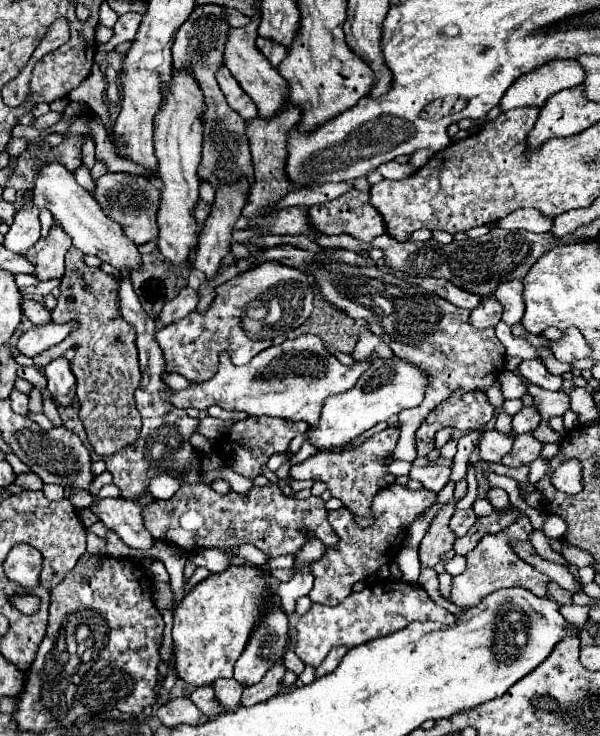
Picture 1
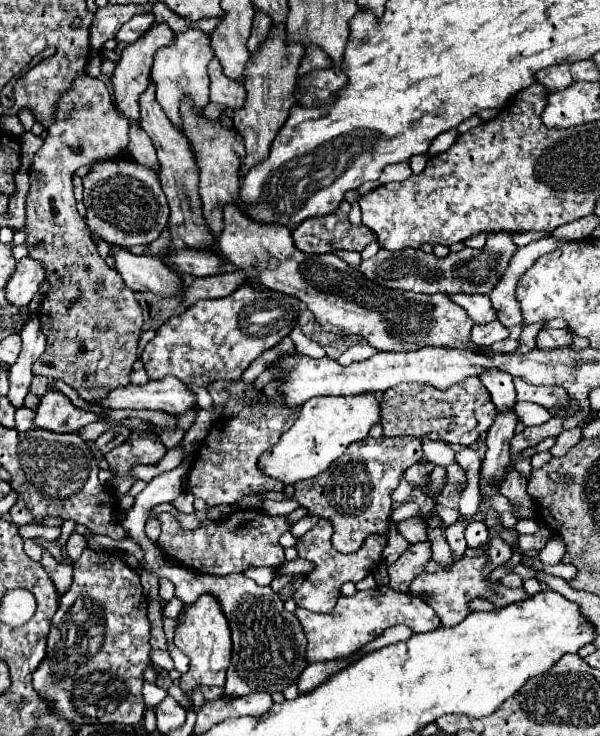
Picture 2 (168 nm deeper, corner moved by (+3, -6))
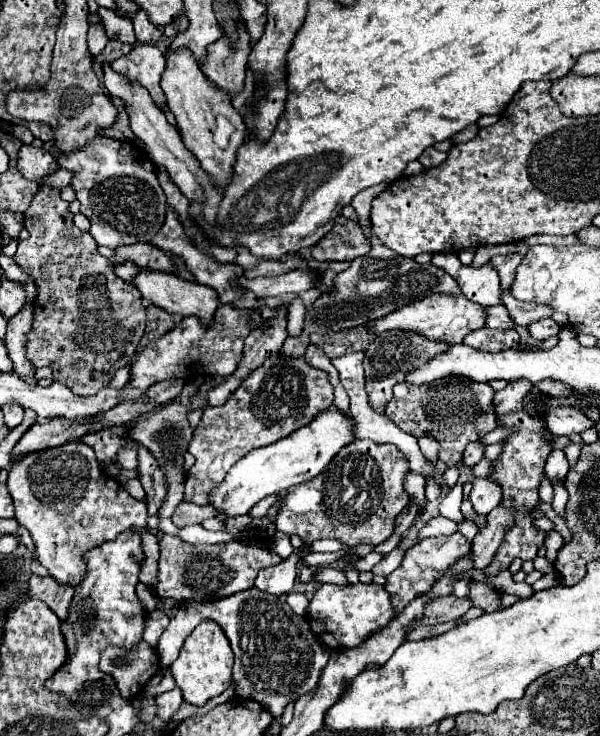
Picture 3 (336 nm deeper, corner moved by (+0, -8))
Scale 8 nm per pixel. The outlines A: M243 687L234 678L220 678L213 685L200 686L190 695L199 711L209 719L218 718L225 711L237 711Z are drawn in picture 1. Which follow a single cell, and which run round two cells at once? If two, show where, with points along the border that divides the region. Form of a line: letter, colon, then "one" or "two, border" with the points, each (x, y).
A: two, border (212, 685), (211, 687), (214, 690), (218, 703), (225, 710)

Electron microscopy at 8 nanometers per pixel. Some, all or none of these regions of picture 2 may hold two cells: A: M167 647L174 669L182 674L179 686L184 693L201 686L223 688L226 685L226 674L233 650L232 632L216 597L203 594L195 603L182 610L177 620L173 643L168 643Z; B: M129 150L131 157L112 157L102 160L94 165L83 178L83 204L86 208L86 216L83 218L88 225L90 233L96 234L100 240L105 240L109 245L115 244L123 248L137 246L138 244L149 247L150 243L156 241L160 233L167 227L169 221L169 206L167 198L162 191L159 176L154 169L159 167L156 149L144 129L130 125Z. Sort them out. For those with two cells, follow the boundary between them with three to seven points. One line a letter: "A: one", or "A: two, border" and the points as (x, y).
A: two, border (172, 643), (188, 659), (188, 668), (182, 674)
B: two, border (130, 157), (142, 165), (153, 170)

